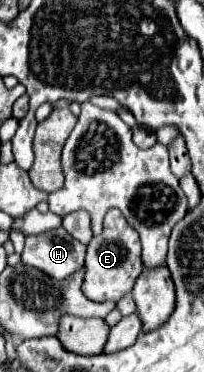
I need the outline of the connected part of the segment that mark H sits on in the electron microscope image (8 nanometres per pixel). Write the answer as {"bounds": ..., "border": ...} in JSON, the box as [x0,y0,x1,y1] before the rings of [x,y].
{"bounds":[21,227,85,279],"border":[[[63,227],[25,237],[21,261],[55,279],[65,279],[83,265],[85,245],[73,239]]]}

